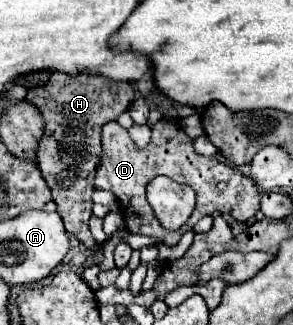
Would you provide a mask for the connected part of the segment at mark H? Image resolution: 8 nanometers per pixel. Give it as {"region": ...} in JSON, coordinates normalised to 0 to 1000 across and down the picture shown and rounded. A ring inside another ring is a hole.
{"region":[[[181,222],[167,252],[140,271],[106,271],[85,295],[92,314],[133,332],[154,363],[154,412],[133,443],[133,523],[181,591],[181,622],[195,628],[195,658],[208,665],[222,708],[276,738],[304,769],[331,757],[304,714],[304,671],[317,634],[317,554],[345,486],[345,394],[352,382],[399,369],[454,314],[454,271],[440,252],[379,252],[365,240],[317,228],[208,228]]]}

